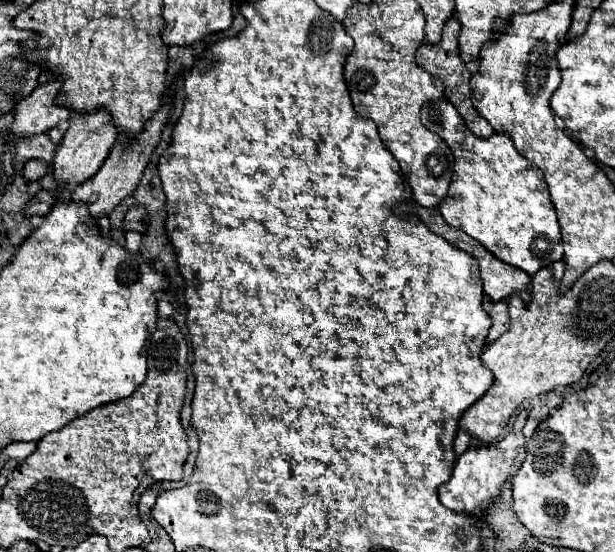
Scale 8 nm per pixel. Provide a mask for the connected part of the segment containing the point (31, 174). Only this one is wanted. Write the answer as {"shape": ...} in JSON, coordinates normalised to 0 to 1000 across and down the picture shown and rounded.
{"shape":[[[49,290],[49,293],[42,293],[42,301],[36,308],[36,315],[39,315],[39,322],[46,330],[68,326],[78,312],[81,312],[81,304],[78,304],[78,297],[72,290]]]}

